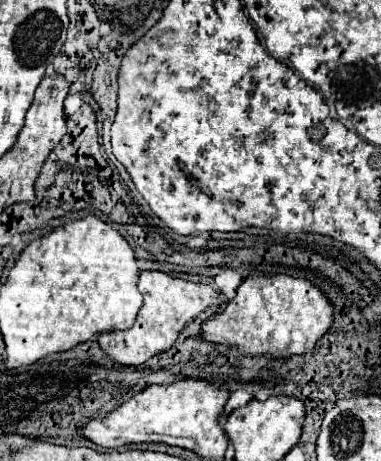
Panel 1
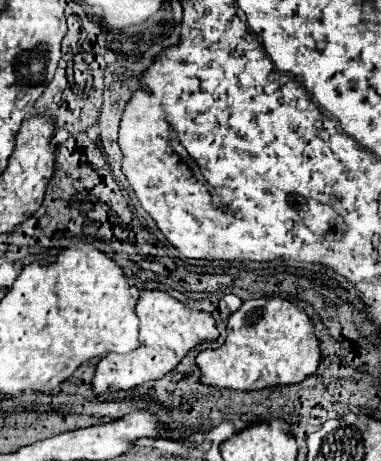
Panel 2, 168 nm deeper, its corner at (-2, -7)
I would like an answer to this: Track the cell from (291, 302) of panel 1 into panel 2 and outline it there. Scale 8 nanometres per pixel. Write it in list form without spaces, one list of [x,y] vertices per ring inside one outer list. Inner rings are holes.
[[[250,298],[244,300],[240,310],[230,316],[226,342],[218,350],[200,352],[196,358],[196,366],[200,368],[200,382],[206,386],[228,390],[262,390],[304,382],[308,376],[316,374],[318,360],[320,348],[314,336],[312,320],[302,310],[298,310],[284,298]]]

